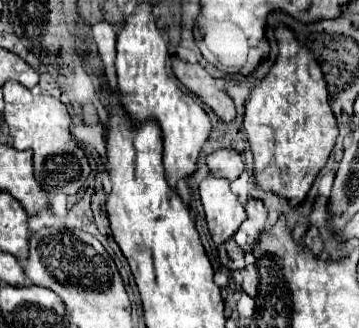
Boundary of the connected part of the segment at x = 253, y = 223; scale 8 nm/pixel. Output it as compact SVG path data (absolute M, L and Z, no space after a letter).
M247 198L247 220L241 224L241 230L249 236L249 246L253 246L255 238L261 234L261 230L267 224L267 210L259 198Z

